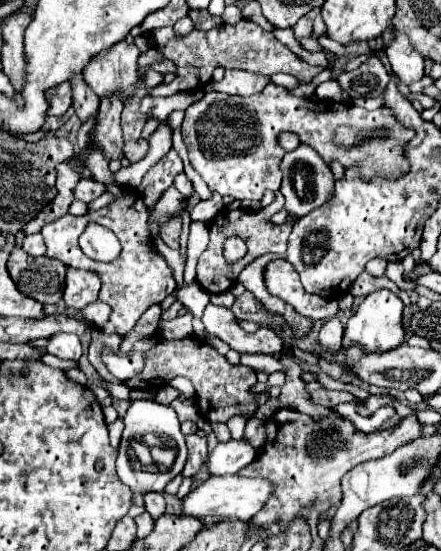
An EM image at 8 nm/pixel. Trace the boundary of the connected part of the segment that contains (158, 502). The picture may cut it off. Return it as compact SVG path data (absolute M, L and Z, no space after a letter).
M145 493L143 499L145 499L145 509L149 511L149 515L153 519L163 515L163 511L165 511L165 499L163 499L161 493Z

